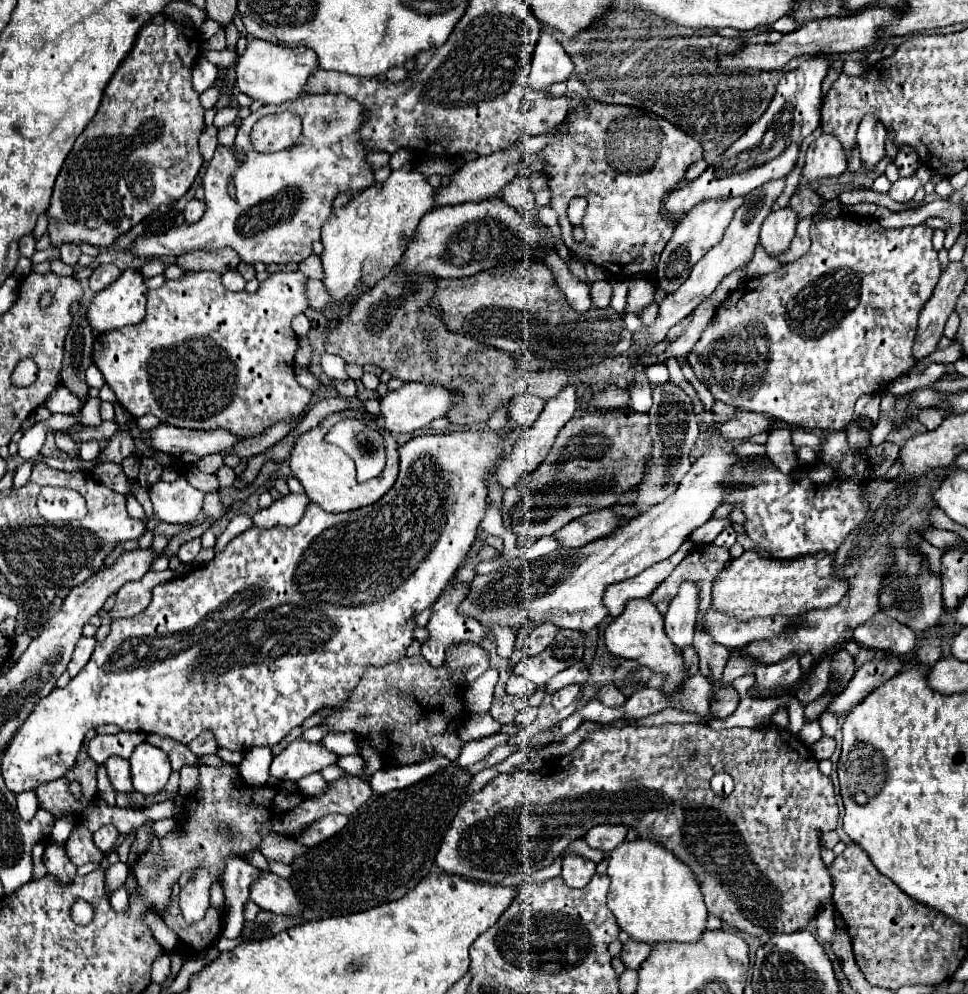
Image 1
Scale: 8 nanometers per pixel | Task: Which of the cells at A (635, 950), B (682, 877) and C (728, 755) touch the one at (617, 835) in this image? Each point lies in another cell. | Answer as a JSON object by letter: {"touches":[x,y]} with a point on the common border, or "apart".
{"A":"apart","B":{"touches":[616,846]},"C":{"touches":[605,824]}}

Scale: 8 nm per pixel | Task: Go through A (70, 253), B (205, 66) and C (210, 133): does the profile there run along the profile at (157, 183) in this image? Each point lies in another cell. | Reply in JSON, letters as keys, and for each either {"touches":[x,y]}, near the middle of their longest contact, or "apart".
{"A":{"touches":[70,242]},"B":{"touches":[191,76]},"C":{"touches":[198,145]}}

